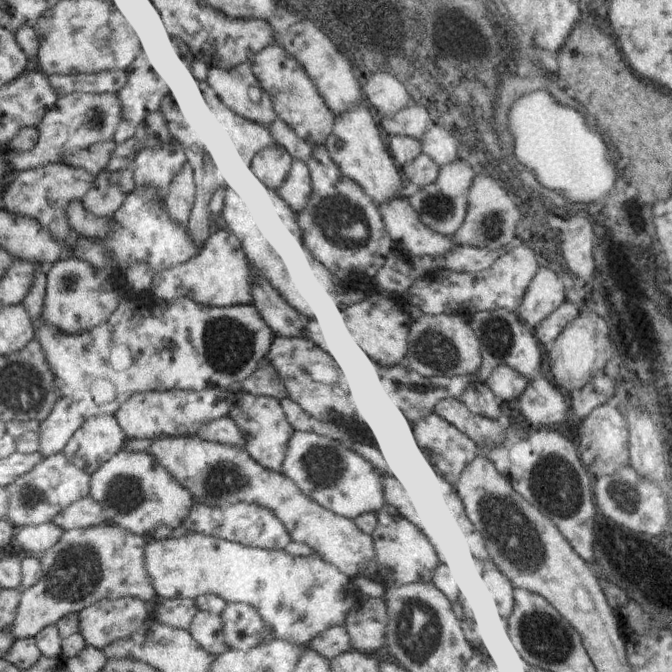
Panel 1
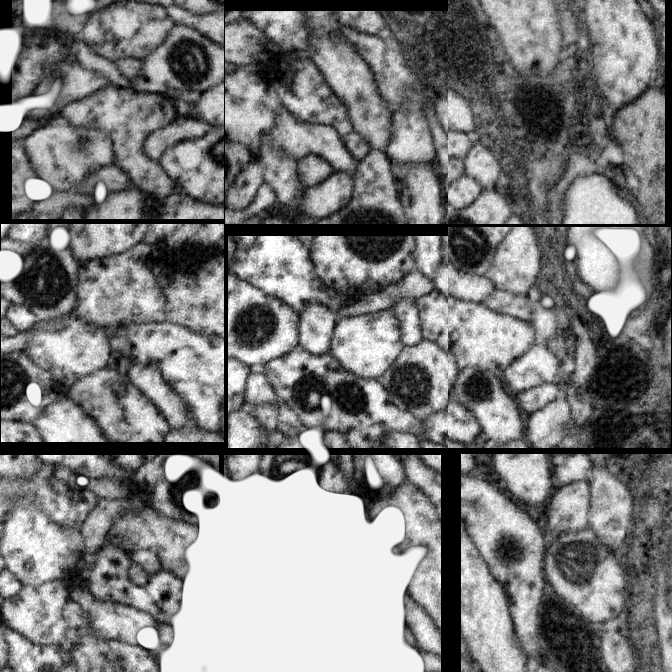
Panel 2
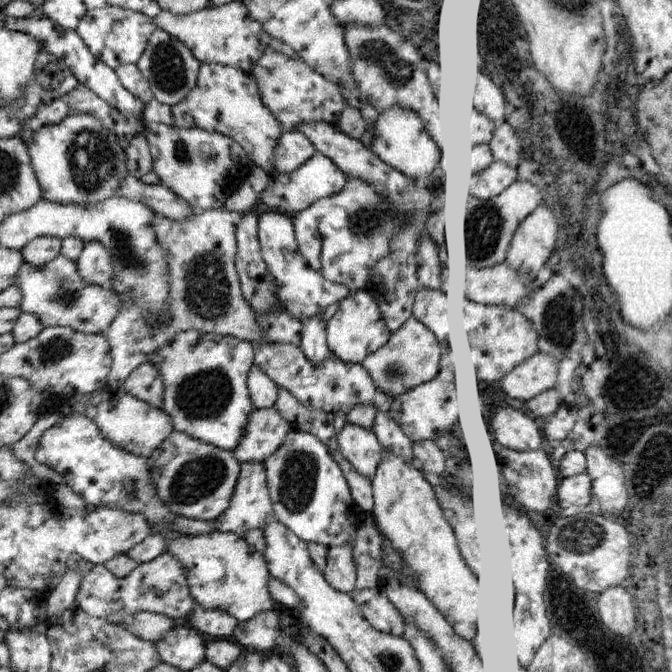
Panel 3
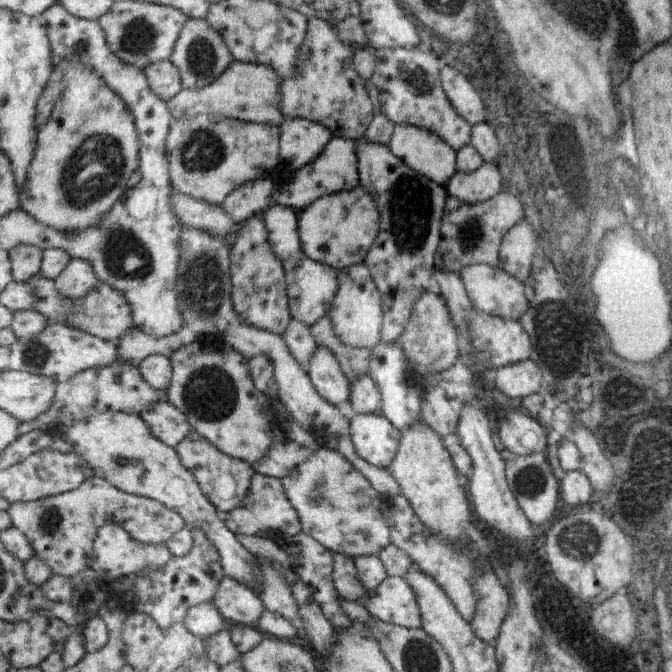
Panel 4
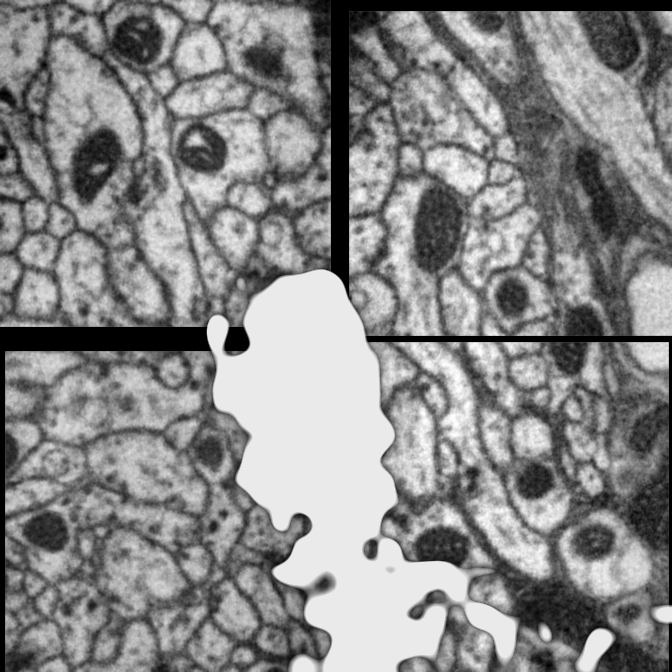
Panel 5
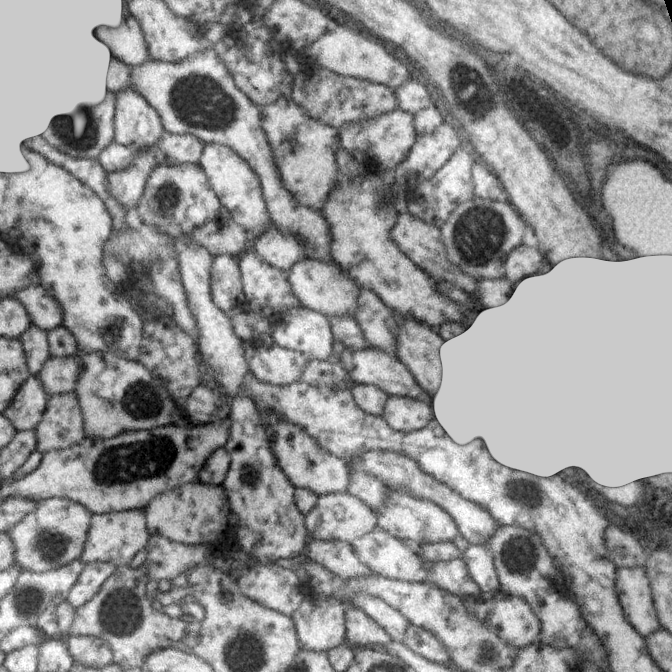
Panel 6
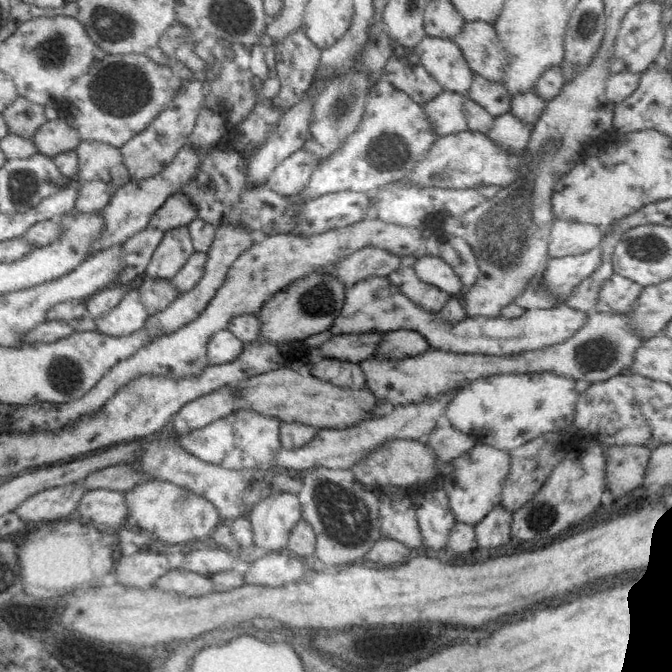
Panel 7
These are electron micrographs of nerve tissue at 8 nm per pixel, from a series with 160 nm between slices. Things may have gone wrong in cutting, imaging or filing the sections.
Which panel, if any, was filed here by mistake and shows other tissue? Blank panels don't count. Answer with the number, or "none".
none

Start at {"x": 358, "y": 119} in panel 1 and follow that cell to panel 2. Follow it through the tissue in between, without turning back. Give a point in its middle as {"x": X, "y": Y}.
{"x": 419, "y": 189}

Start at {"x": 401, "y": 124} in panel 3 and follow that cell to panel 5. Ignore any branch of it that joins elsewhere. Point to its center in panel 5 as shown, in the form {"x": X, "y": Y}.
{"x": 468, "y": 173}

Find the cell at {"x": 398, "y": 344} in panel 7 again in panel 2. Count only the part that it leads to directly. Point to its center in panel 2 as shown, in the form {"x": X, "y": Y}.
{"x": 367, "y": 345}

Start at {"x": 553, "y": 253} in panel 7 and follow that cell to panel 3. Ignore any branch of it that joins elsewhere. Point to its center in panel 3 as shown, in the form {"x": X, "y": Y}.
{"x": 228, "y": 101}

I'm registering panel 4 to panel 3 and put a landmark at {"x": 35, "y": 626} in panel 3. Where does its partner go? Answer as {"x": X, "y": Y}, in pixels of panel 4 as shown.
{"x": 76, "y": 612}

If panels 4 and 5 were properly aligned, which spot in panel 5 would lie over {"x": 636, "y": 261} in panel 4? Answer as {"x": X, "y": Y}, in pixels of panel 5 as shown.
{"x": 652, "y": 258}

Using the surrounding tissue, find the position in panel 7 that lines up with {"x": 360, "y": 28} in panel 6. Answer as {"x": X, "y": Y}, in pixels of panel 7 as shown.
{"x": 575, "y": 518}

